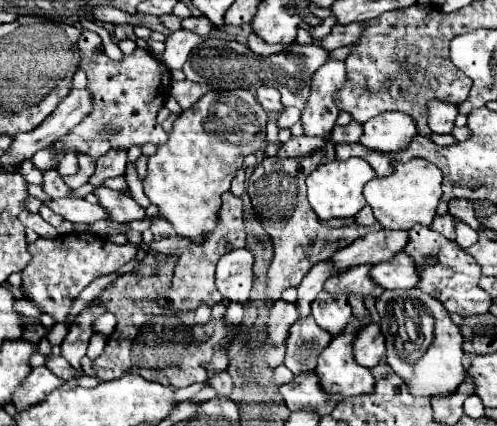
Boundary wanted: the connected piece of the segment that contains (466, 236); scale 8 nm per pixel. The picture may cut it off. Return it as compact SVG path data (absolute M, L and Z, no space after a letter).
M456 223L456 243L466 249L470 245L474 245L474 241L478 241L478 231L474 231L472 227L468 227L466 223Z

